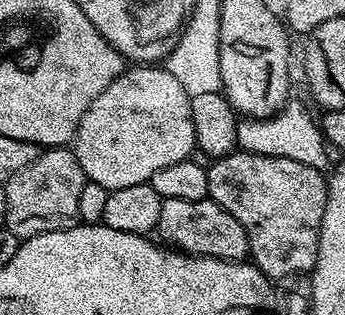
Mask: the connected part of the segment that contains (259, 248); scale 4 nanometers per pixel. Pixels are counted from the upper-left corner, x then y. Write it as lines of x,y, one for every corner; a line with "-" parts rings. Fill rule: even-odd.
237,148
232,153
208,163
207,188
209,199
219,204
219,208
231,212
231,216
235,216
239,224
243,224
243,232
247,232
249,241
251,261
270,280
289,278
292,274
308,275
312,271
317,259
323,208
327,208
329,191
326,175
320,169
303,164
299,160
252,154
250,151

